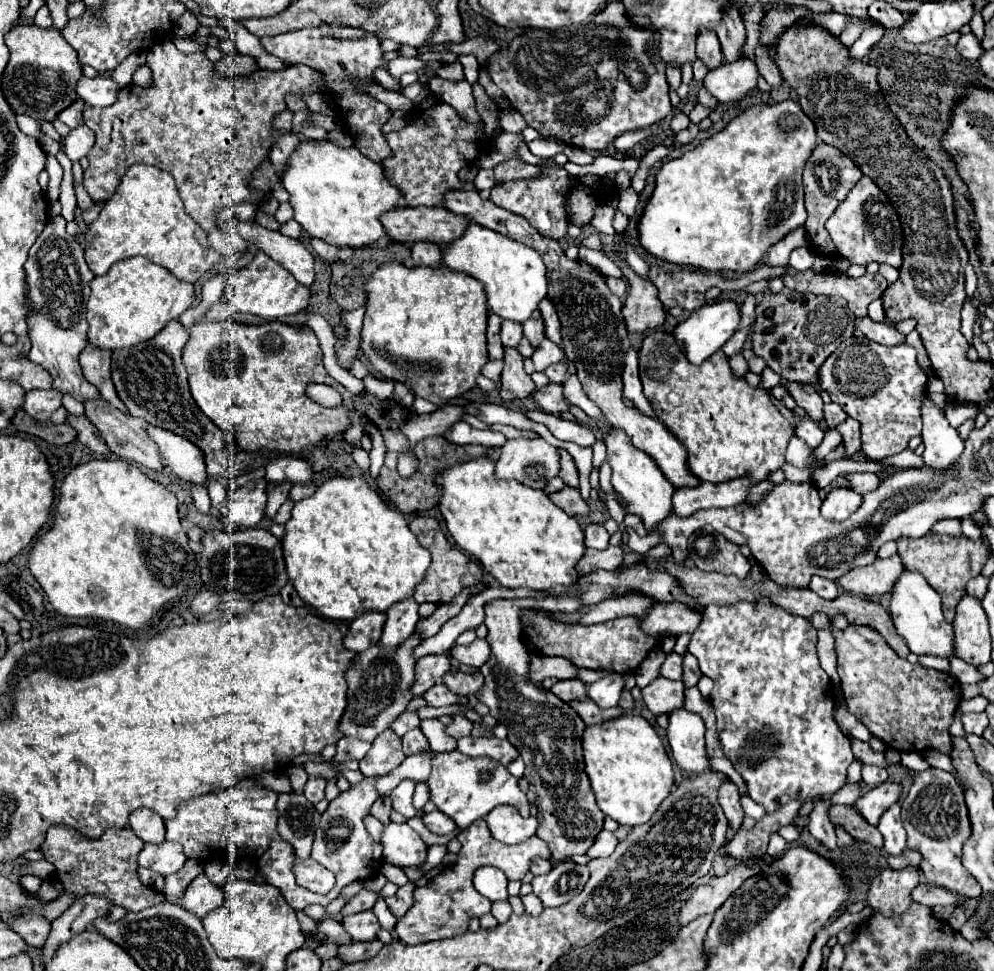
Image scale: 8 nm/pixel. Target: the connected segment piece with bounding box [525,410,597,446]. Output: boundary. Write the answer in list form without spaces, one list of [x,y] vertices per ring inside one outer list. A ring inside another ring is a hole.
[[[527,410],[525,416],[533,422],[545,424],[555,438],[561,438],[565,442],[575,442],[579,446],[593,446],[593,442],[597,440],[589,428],[585,428],[585,426],[581,426],[581,424],[569,420],[569,418],[553,416],[553,414],[539,412],[539,410],[533,410],[533,412]]]

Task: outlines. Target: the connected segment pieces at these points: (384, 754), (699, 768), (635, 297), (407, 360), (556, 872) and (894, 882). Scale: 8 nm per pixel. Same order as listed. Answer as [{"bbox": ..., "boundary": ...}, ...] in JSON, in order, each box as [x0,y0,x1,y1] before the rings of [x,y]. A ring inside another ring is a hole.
[{"bbox":[359,730,405,776],"boundary":[[[385,730],[373,740],[373,748],[365,758],[359,760],[359,770],[363,776],[385,776],[395,770],[405,760],[401,750],[401,738],[391,730]]]},{"bbox":[667,708,709,774],"boundary":[[[685,708],[675,710],[669,716],[667,740],[675,762],[689,774],[701,774],[709,770],[705,756],[705,724],[699,714]]]},{"bbox":[621,264,665,332],"boundary":[[[629,264],[621,266],[623,274],[629,282],[629,292],[623,304],[623,316],[629,332],[647,332],[663,326],[665,308],[657,298],[657,288],[649,282],[649,278],[641,278],[631,270]]]},{"bbox":[361,262,487,406],"boundary":[[[385,262],[383,266],[379,266],[373,276],[367,280],[365,284],[365,296],[367,296],[367,312],[365,312],[365,322],[363,322],[363,334],[361,334],[361,352],[363,356],[371,362],[371,366],[377,370],[377,374],[381,374],[383,380],[393,380],[393,382],[401,382],[405,384],[409,390],[413,390],[417,396],[443,406],[447,404],[451,398],[457,398],[461,394],[465,394],[467,390],[471,390],[475,386],[475,378],[479,376],[481,368],[487,362],[487,342],[485,342],[485,328],[487,328],[487,296],[485,296],[485,286],[475,280],[473,276],[465,274],[465,272],[453,272],[447,266],[437,266],[437,268],[427,268],[427,266],[415,266],[415,268],[407,268],[399,262]]]},{"bbox":[533,860,589,908],"boundary":[[[571,860],[559,862],[553,866],[549,874],[535,876],[533,894],[541,898],[543,906],[555,908],[567,904],[571,898],[581,894],[587,880],[589,880],[587,866],[579,866]]]},{"bbox":[867,866,921,916],"boundary":[[[907,866],[903,870],[881,870],[869,888],[867,904],[885,916],[903,914],[911,906],[911,890],[921,882],[919,868]]]}]

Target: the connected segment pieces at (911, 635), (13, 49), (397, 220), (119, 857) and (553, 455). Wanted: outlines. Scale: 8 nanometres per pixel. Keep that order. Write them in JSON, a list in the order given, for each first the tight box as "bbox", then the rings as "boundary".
[{"bbox":[891,568,953,658],"boundary":[[[903,568],[891,590],[891,620],[897,634],[907,642],[913,654],[933,654],[941,658],[953,658],[953,626],[945,622],[941,612],[941,596],[927,584],[925,576]]]},{"bbox":[1,24,81,122],"boundary":[[[33,24],[17,26],[5,34],[5,46],[9,48],[11,56],[9,56],[9,62],[3,72],[1,88],[3,88],[3,96],[5,96],[7,104],[11,106],[11,110],[15,114],[27,114],[37,122],[43,122],[43,120],[53,122],[61,110],[65,110],[67,106],[71,106],[77,100],[75,86],[81,78],[81,64],[77,60],[75,50],[71,50],[71,46],[67,46],[67,42],[63,40],[61,32],[57,28],[43,30]]]},{"bbox":[381,206,469,244],"boundary":[[[443,206],[435,208],[395,208],[391,212],[385,212],[381,218],[381,224],[387,232],[387,236],[393,242],[435,242],[435,244],[447,244],[455,238],[459,238],[469,220],[461,218],[453,212],[449,212]]]},{"bbox":[39,824,165,912],"boundary":[[[53,824],[47,830],[47,838],[45,842],[39,846],[41,854],[45,860],[49,860],[55,866],[55,874],[53,878],[57,882],[61,882],[65,894],[73,894],[75,898],[85,896],[85,894],[95,894],[95,896],[103,896],[107,898],[113,906],[121,906],[127,912],[141,912],[149,906],[155,906],[159,902],[165,902],[165,896],[161,892],[153,892],[149,886],[141,884],[139,876],[137,876],[137,854],[143,848],[143,840],[139,840],[135,836],[135,832],[131,832],[131,828],[111,828],[105,830],[101,838],[87,838],[83,836],[79,830],[75,828],[67,828],[67,826],[59,826]]]},{"bbox":[495,438,559,490],"boundary":[[[543,438],[507,440],[505,446],[501,448],[501,456],[495,464],[495,474],[497,474],[497,478],[503,478],[503,480],[517,480],[531,488],[545,490],[549,480],[553,480],[559,474],[559,450],[555,446],[551,446],[549,442],[545,442]]]}]

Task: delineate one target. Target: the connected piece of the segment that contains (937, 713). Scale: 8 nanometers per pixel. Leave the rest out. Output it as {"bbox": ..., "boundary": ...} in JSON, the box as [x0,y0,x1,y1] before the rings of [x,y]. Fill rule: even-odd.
{"bbox":[833,626,959,754],"boundary":[[[849,626],[845,632],[833,630],[839,660],[839,678],[845,704],[873,736],[897,752],[923,752],[935,748],[943,754],[951,750],[949,726],[959,706],[959,684],[951,674],[909,664],[883,642],[881,634],[867,626]]]}

